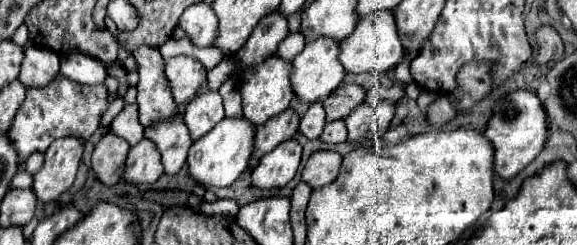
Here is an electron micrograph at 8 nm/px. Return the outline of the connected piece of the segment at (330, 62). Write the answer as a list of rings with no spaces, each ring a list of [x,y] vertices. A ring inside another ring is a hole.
[[[317,38],[295,56],[291,88],[303,104],[321,102],[341,84],[345,70],[337,62],[337,50],[339,42],[333,38]]]

